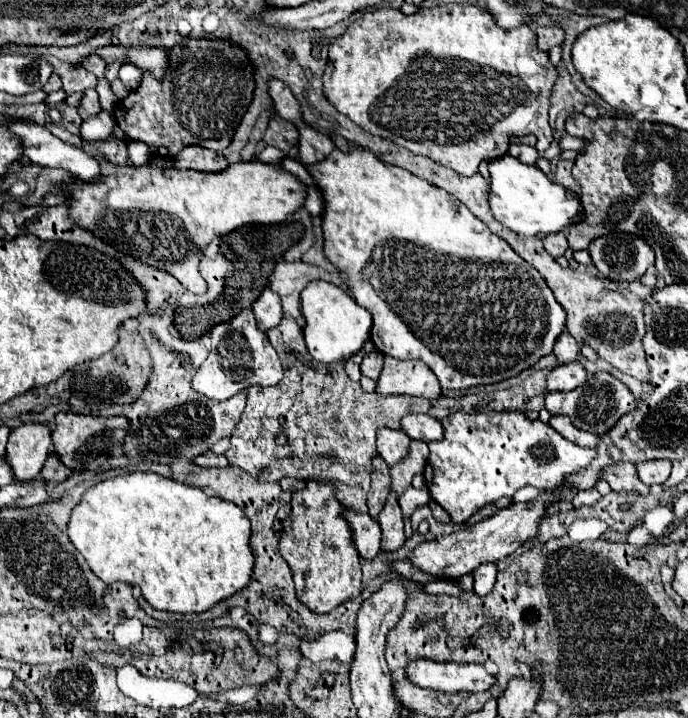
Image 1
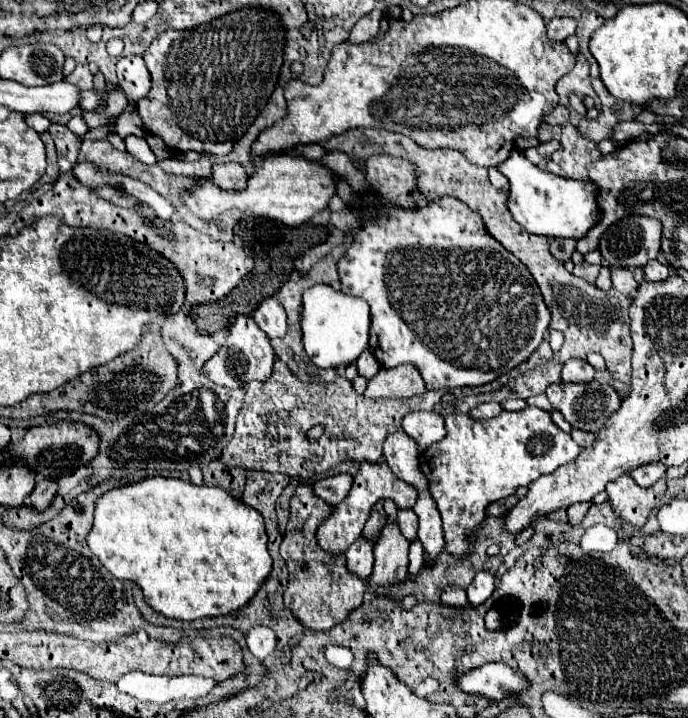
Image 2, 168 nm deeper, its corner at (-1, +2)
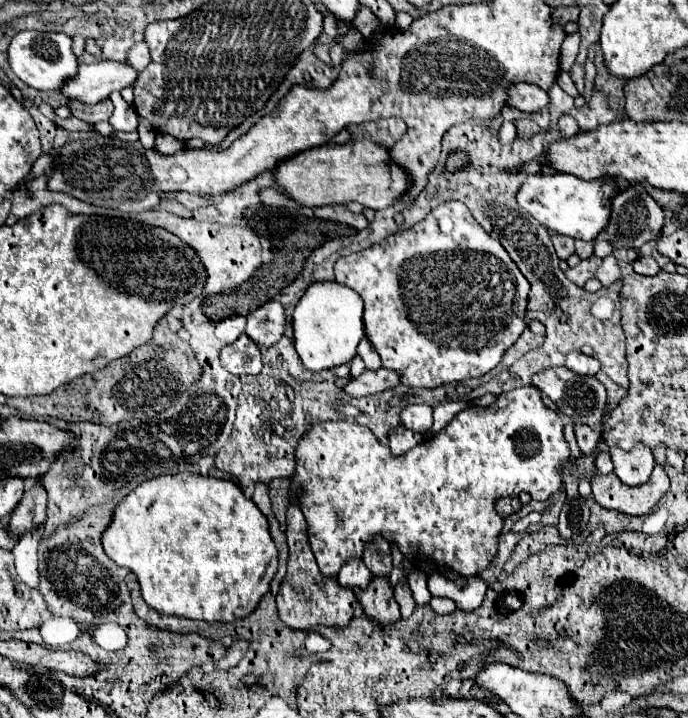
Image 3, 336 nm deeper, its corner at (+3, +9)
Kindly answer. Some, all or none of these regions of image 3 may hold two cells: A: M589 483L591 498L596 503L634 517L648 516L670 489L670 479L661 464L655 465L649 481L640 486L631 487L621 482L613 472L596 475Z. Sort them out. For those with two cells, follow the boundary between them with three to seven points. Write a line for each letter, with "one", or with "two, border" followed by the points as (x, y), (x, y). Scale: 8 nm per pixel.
A: one

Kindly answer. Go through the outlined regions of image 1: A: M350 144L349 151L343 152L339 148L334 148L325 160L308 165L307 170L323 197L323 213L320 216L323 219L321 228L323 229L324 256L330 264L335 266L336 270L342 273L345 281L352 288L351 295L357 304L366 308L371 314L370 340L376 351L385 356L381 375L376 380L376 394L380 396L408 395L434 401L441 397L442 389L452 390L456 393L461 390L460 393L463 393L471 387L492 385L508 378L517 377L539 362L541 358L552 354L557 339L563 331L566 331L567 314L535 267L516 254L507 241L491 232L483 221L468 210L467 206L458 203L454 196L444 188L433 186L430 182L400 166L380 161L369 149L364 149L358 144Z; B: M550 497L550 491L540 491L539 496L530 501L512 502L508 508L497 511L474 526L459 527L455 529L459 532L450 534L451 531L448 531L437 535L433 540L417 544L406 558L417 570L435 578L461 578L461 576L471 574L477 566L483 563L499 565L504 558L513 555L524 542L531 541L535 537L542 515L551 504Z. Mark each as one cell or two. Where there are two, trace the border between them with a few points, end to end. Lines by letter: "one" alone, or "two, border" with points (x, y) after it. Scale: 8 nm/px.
A: two, border (385, 356), (423, 361), (430, 368), (442, 388)
B: one

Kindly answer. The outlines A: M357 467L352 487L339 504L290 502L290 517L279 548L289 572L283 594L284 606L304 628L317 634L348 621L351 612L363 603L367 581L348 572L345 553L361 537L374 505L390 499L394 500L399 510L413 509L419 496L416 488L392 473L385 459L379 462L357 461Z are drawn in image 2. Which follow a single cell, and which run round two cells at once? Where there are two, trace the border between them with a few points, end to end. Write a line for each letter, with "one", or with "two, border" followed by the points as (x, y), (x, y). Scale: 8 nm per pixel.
A: two, border (331, 505), (330, 513), (316, 528), (316, 542), (320, 547), (333, 555), (344, 555)

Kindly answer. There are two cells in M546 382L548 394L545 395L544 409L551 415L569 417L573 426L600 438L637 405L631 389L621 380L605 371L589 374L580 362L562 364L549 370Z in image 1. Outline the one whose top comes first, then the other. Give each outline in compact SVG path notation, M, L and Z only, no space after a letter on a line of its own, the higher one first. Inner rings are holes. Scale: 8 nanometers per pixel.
M580 362L562 364L549 370L546 379L547 392L567 392L587 381L589 373Z
M605 371L589 374L587 381L574 390L546 394L544 402L544 409L551 415L569 417L573 426L600 438L612 430L615 423L619 422L624 414L635 410L637 405L631 389L627 388L613 374Z

